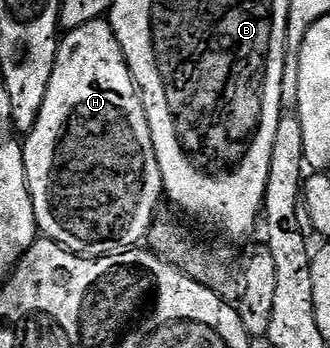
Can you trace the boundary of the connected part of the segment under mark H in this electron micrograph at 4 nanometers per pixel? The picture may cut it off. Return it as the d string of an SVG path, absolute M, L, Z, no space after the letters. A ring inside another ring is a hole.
M109 20L84 23L84 27L71 29L65 36L58 42L56 67L52 67L52 79L48 79L48 95L44 95L44 107L40 107L40 115L35 125L24 137L22 149L27 187L30 189L32 207L35 209L35 223L43 238L52 240L57 245L63 245L65 249L81 257L107 257L113 253L141 246L147 240L150 226L156 220L154 212L158 209L158 200L163 200L164 197L162 176L156 159L156 151L152 147L152 135L142 106L142 99L138 95L138 87L134 83L130 69L126 66L122 48Z

